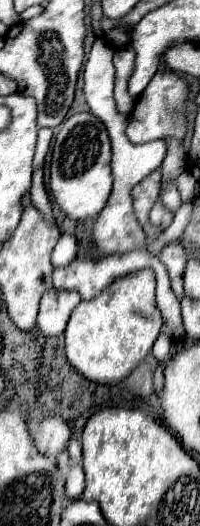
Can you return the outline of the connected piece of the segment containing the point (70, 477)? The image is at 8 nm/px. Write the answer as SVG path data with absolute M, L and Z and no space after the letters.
M73 466L73 468L67 472L67 478L65 478L65 494L67 494L71 500L77 500L77 498L81 498L81 494L83 494L83 486L85 486L83 468L81 468L81 466Z

